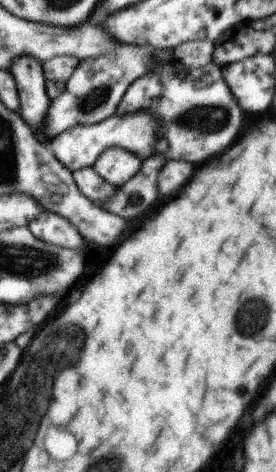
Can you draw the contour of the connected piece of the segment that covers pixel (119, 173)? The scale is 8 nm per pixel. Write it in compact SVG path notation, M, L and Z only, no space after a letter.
M113 146L99 154L94 162L95 172L111 186L122 187L130 178L141 170L143 160L135 156L131 150Z

